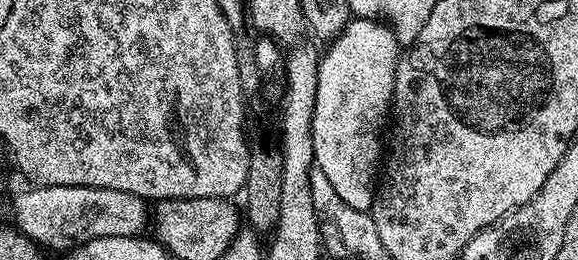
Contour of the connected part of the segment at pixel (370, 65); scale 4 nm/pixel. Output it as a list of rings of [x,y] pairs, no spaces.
[[[354,17],[346,24],[341,36],[335,38],[327,49],[330,50],[323,52],[318,62],[316,107],[312,119],[314,163],[317,169],[324,171],[324,175],[328,175],[328,183],[332,183],[336,195],[340,195],[348,207],[369,213],[374,202],[376,178],[384,161],[384,134],[394,103],[394,80],[400,46],[389,25],[378,19]]]

